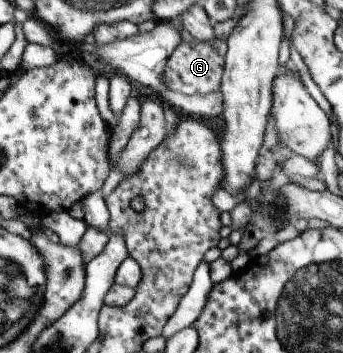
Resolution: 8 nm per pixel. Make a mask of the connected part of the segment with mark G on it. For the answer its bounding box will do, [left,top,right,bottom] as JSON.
[164,41,223,95]

